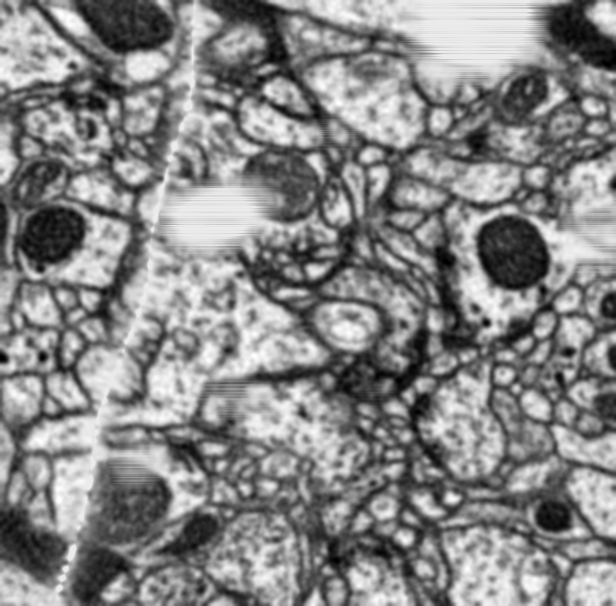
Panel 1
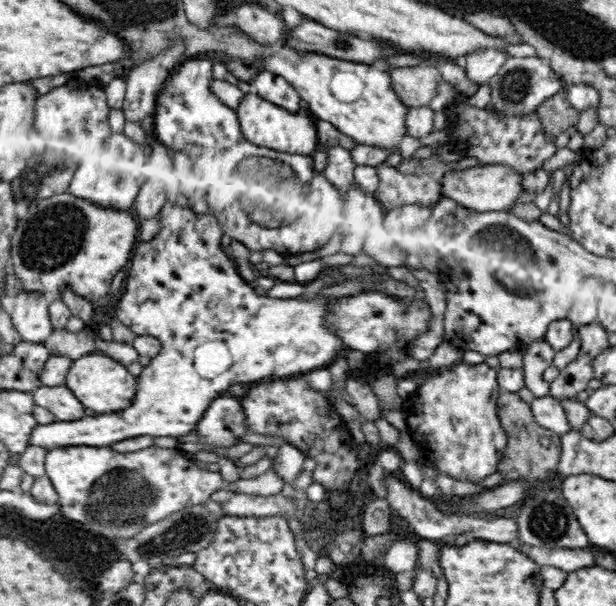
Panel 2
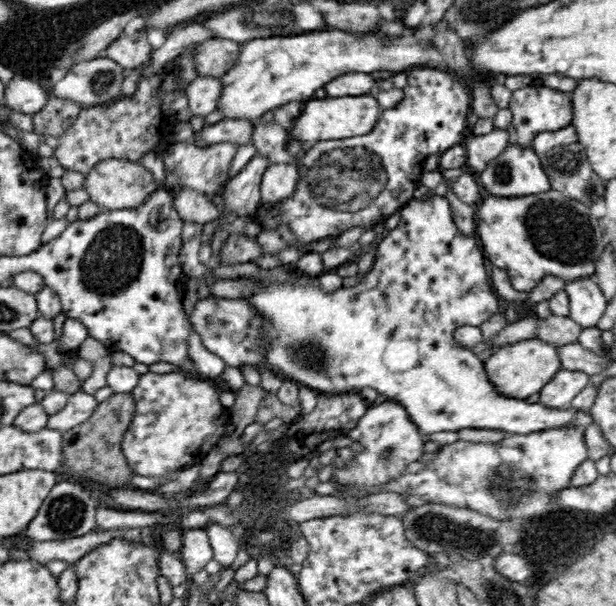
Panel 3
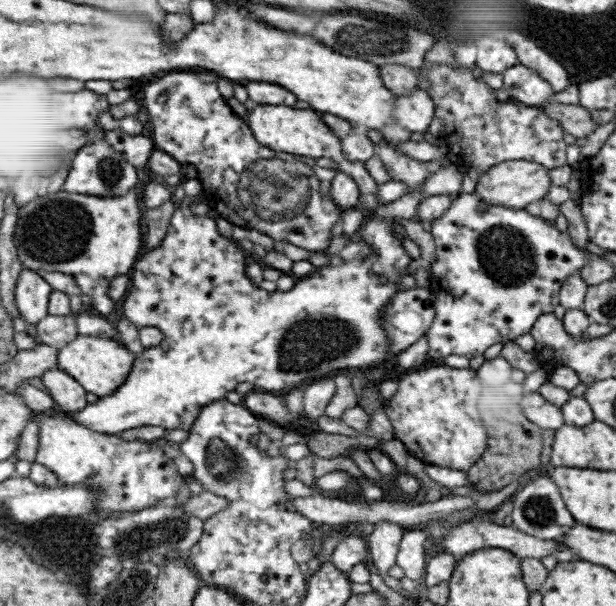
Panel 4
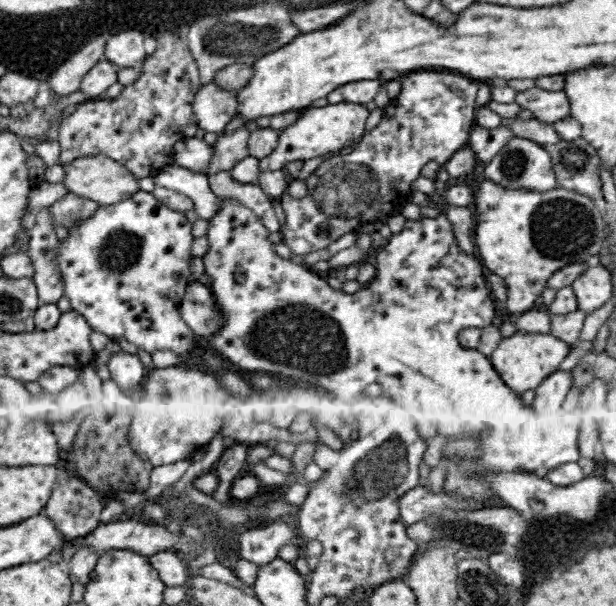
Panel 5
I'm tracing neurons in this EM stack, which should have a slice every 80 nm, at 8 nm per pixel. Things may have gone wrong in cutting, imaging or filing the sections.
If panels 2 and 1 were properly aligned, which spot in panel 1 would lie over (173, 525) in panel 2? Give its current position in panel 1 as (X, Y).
(174, 527)

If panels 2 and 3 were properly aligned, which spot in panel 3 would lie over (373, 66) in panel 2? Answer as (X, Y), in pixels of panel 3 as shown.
(251, 36)

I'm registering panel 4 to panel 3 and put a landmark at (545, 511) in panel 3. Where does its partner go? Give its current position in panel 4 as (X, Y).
(80, 518)

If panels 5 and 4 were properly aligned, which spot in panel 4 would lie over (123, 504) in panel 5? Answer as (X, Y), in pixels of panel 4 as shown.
(487, 504)

